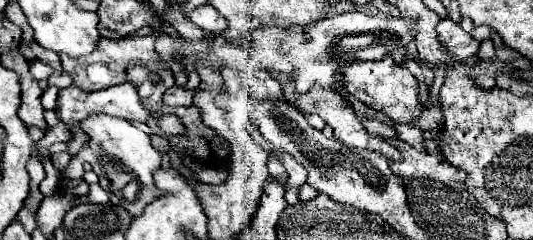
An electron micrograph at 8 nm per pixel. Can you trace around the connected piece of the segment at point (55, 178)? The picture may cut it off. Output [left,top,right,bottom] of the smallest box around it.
[39,158,62,197]

